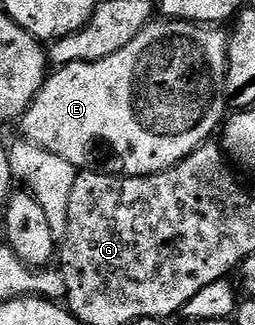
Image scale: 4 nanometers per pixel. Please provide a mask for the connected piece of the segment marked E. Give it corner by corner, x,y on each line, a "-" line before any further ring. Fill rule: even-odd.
157,18
144,26
142,33
126,45
126,49
118,49
118,53
110,53
110,57
102,57
102,61
93,63
71,63
65,67
56,67
44,80
44,85
34,101
28,107
25,115
20,116
18,126
19,134
25,139
29,139
34,145
38,145
60,155
70,165
77,169
91,169
103,171
106,175
119,175
127,177
129,175
156,175
160,171
170,169
175,163
182,160
192,151
197,151
203,143
209,142
212,135
221,130
226,116
230,111
230,96
226,90
228,85
228,36
227,30
210,23
191,23
181,19

